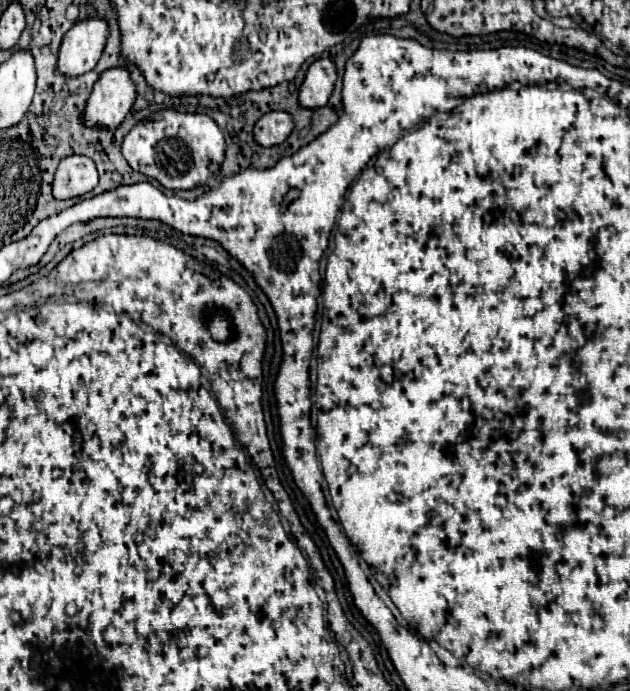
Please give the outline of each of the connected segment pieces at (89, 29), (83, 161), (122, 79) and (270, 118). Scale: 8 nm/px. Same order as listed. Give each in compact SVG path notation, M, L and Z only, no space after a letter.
M87 18L75 22L63 36L57 68L65 76L81 76L95 68L107 40L107 22L101 18Z
M67 156L59 162L53 180L53 196L57 200L77 198L91 192L97 186L95 162L87 156Z
M125 68L105 70L93 86L93 92L83 110L87 128L115 130L129 114L135 102L135 84Z
M267 112L255 124L255 140L261 146L277 146L287 140L293 130L289 112Z

